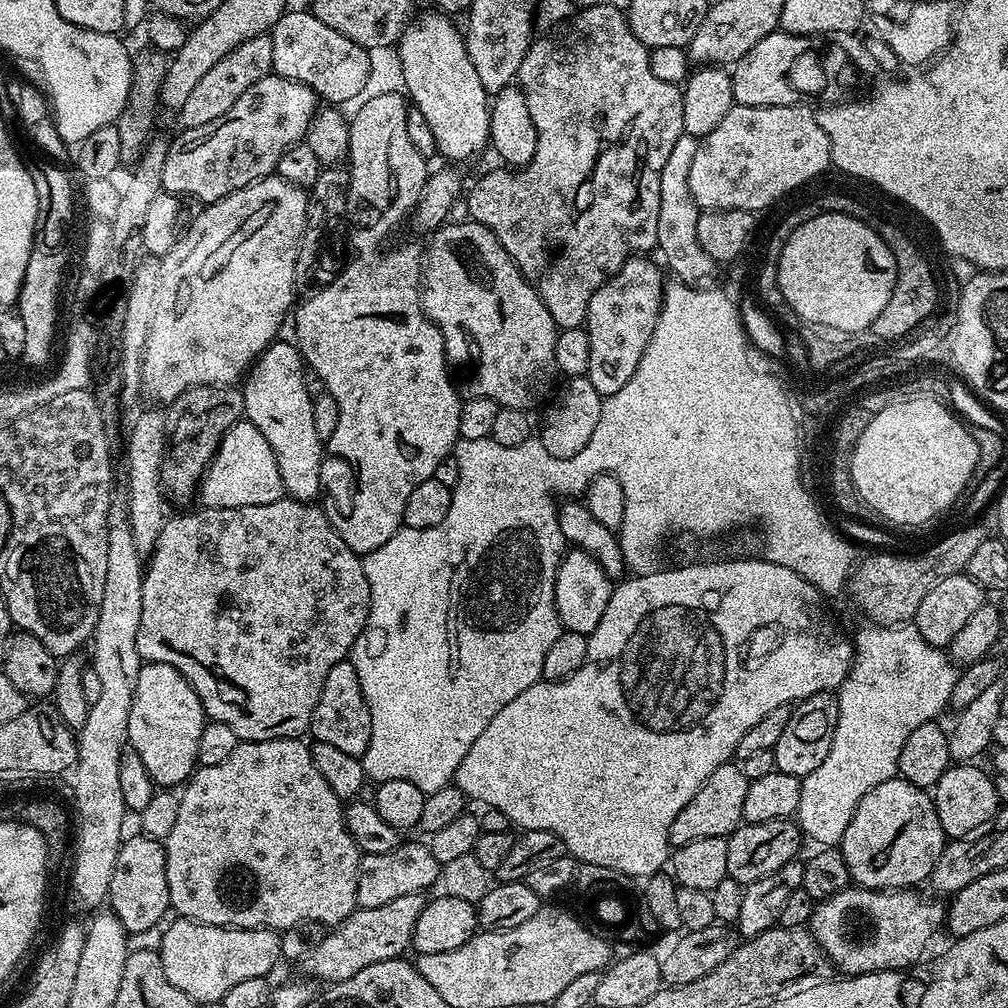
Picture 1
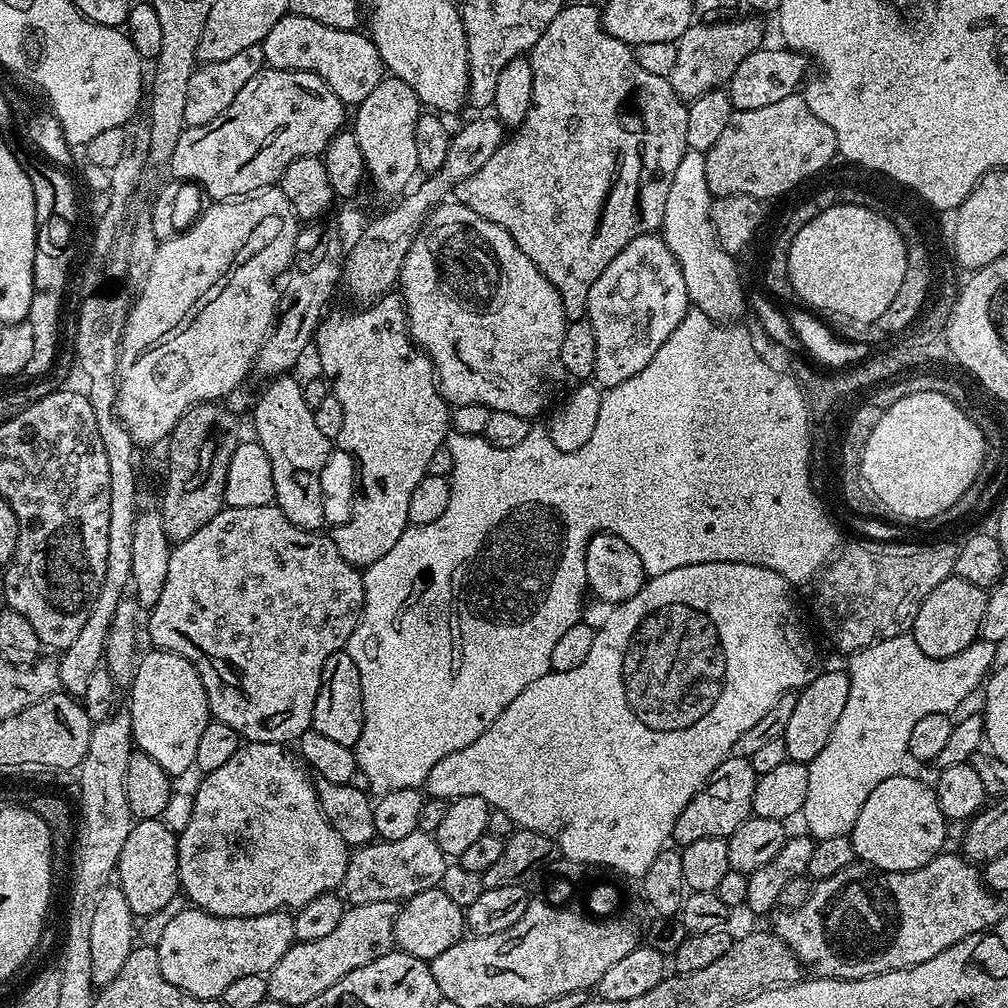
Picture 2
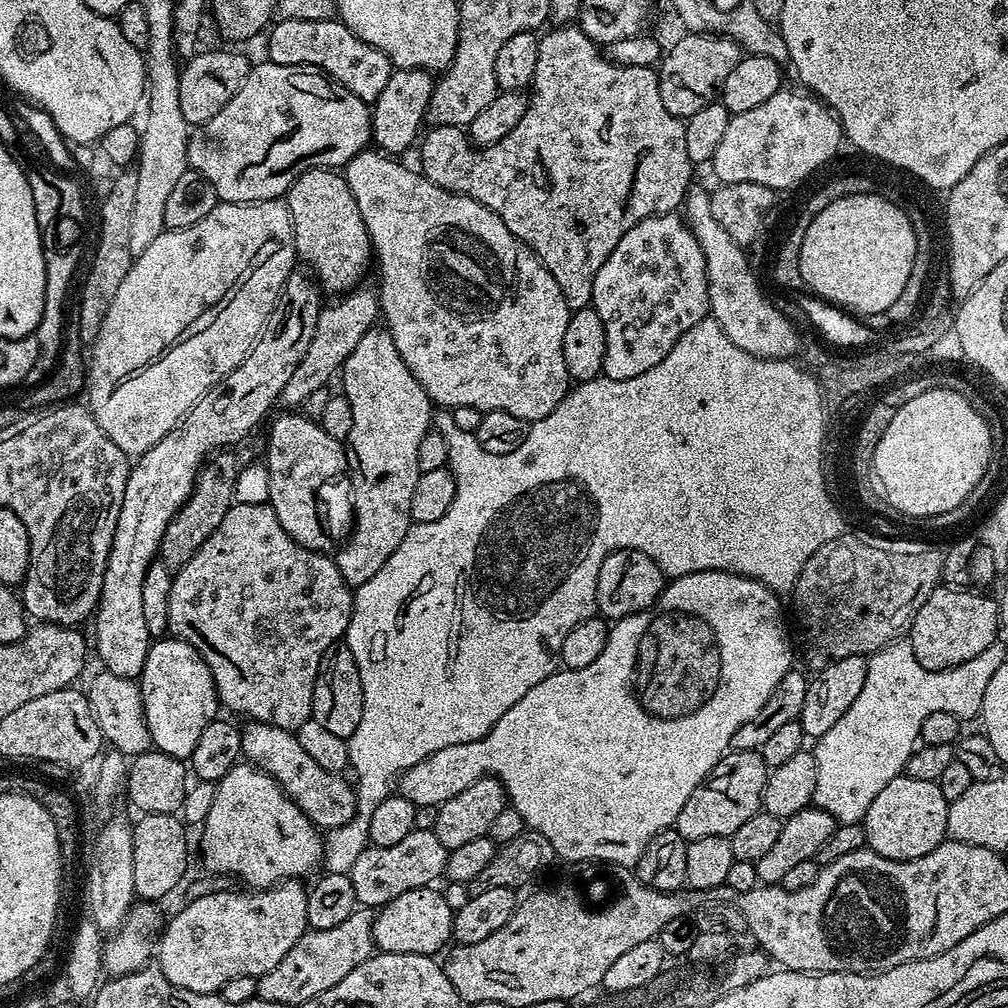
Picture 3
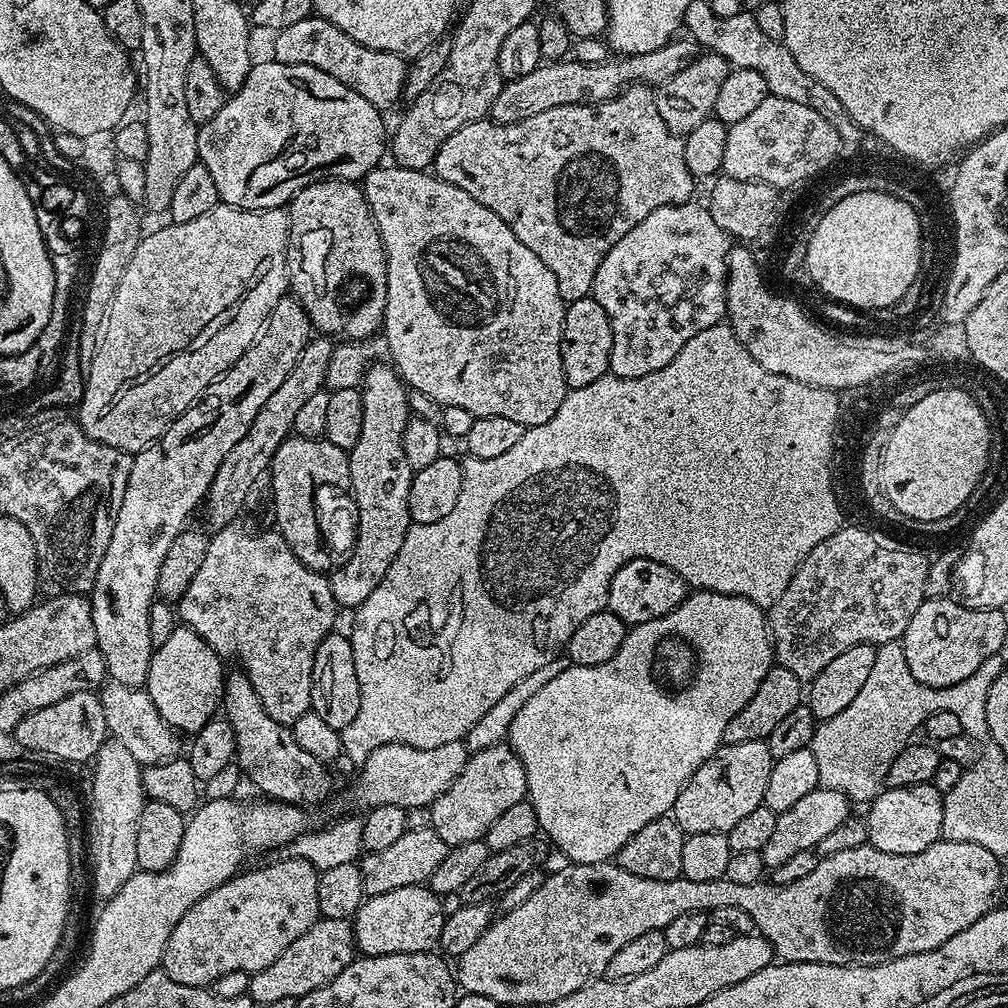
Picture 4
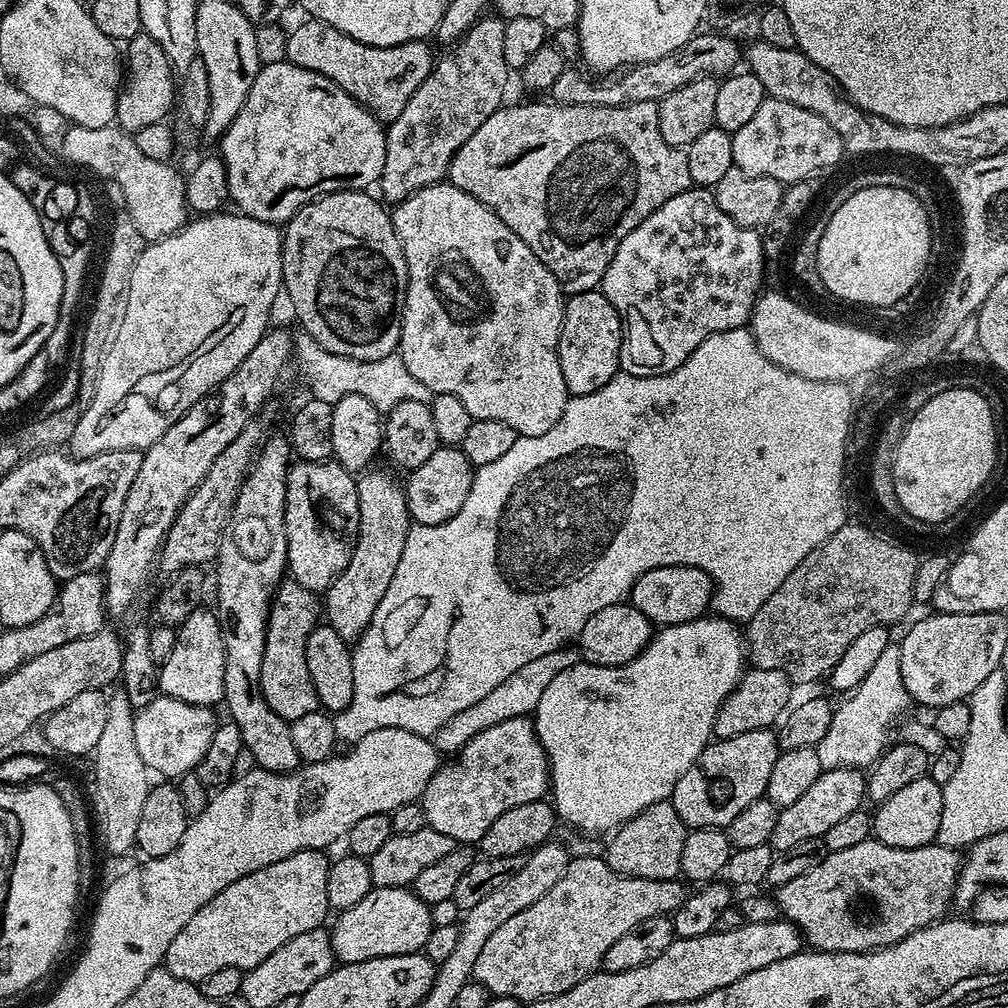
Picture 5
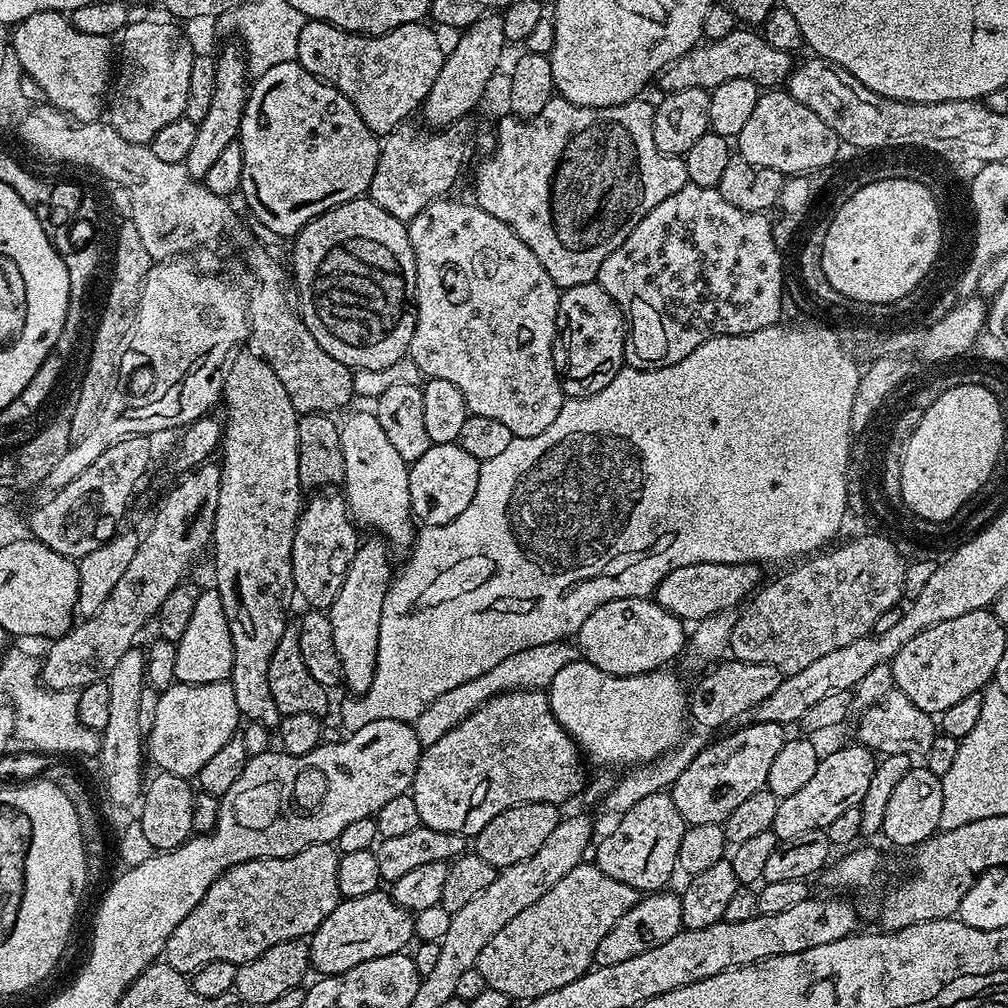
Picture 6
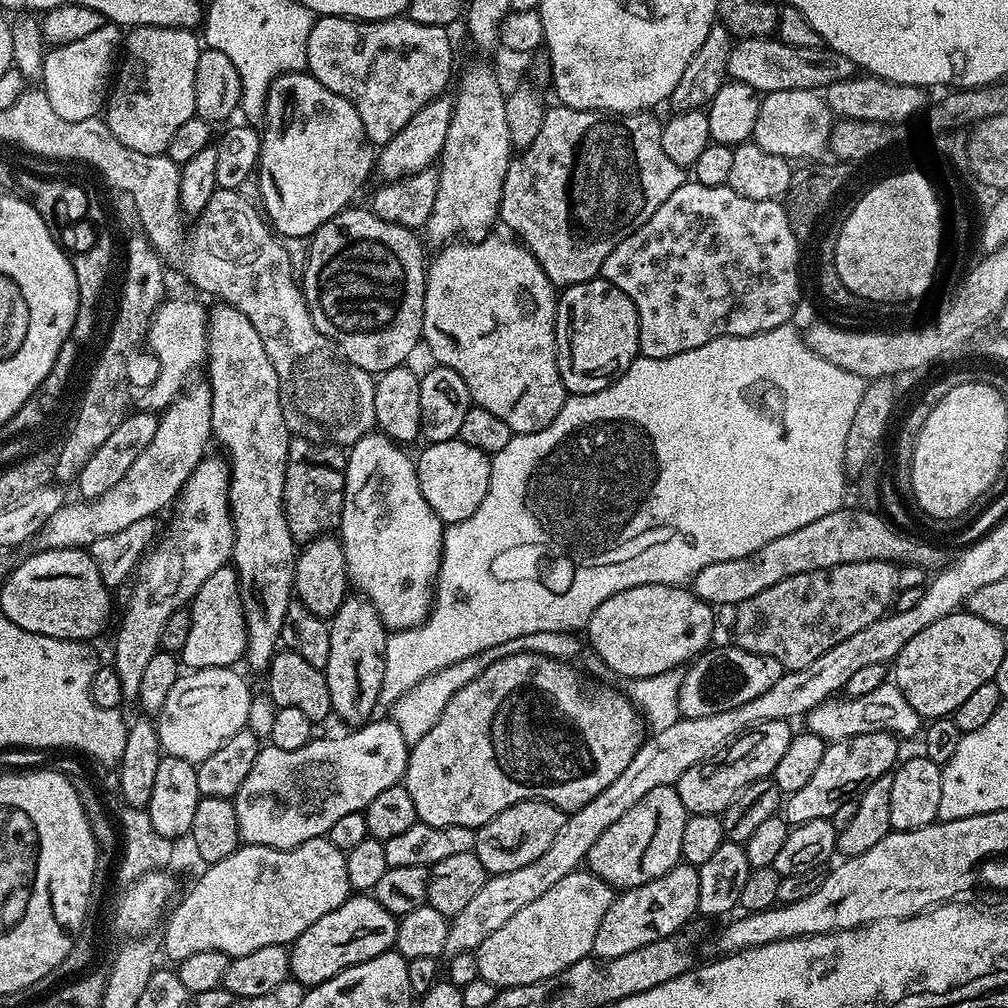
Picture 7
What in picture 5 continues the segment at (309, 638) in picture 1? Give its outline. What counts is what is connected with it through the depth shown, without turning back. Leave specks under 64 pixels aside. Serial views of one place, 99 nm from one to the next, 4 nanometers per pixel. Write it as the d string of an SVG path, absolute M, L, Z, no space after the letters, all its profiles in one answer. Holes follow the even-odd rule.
M281 580L272 599L272 609L266 626L266 650L262 650L262 694L274 710L286 721L303 718L320 708L310 669L306 667L306 638L322 620L322 604L317 593L306 590L297 580Z

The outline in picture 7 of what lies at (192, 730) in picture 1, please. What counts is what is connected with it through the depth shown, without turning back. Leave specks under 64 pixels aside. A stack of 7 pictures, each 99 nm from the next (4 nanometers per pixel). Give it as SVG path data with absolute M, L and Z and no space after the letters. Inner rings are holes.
M225 566L214 570L214 574L202 582L202 590L193 598L190 611L190 634L186 637L186 646L178 653L185 669L230 668L245 659L248 650L246 618L235 568Z

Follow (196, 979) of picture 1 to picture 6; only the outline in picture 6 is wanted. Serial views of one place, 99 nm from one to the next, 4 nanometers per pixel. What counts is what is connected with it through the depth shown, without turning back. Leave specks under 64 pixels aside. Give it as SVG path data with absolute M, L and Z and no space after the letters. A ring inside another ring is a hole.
M315 844L298 850L293 856L266 858L242 862L225 872L206 890L202 902L178 922L174 934L166 942L162 953L163 963L174 970L191 974L197 972L206 962L234 962L236 965L258 958L262 950L278 942L311 937L326 918L340 905L342 899L338 890L338 862L341 853L332 844Z

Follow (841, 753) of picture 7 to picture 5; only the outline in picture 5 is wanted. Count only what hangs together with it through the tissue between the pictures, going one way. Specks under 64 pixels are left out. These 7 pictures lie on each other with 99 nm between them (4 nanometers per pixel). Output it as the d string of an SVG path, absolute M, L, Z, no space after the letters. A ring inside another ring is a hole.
M829 768L821 771L814 783L790 806L779 809L778 822L774 822L774 834L770 841L776 852L790 850L798 842L819 840L830 830L830 826L844 817L854 814L866 800L866 776L858 768Z

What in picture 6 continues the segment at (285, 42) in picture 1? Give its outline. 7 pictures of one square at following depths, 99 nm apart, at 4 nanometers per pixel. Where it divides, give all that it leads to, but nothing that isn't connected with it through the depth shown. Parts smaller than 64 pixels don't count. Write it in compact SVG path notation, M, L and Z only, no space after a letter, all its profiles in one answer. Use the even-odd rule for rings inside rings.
M305 19L298 39L296 63L301 64L310 74L334 86L358 110L358 118L366 122L366 126L377 137L383 138L395 128L401 127L412 111L423 105L430 94L430 86L438 78L438 70L442 70L446 55L445 45L440 45L436 37L437 29L424 22L398 26L381 36L363 36L357 32L347 32L330 22Z

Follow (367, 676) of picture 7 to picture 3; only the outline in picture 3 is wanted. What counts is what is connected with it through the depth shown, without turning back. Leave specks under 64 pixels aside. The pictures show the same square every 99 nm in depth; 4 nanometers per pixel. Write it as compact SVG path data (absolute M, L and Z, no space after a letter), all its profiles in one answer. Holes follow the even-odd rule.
M380 326L372 327L364 335L362 342L354 346L350 358L346 358L344 363L343 376L342 394L350 402L350 414L354 414L354 423L350 426L350 434L346 441L346 451L347 471L352 483L355 524L344 544L344 552L337 551L334 559L345 584L355 586L362 582L370 582L370 578L374 578L374 574L382 570L386 558L390 558L390 554L394 554L394 550L402 546L402 538L406 538L408 527L414 522L410 514L410 498L414 498L414 486L420 477L418 445L432 427L434 405L426 390L422 390L418 378L410 374L410 366L402 362L392 335Z

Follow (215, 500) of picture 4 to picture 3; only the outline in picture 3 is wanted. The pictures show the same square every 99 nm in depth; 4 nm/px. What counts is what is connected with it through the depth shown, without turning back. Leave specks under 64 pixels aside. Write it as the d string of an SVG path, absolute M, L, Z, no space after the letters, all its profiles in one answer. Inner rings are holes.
M361 282L356 287L337 295L323 305L318 314L318 322L314 326L314 338L310 338L310 346L306 346L306 354L294 366L294 374L290 374L286 386L282 386L282 394L279 398L285 409L299 409L314 394L314 390L328 388L331 385L332 375L339 373L344 367L346 358L362 342L362 338L377 323L380 316L380 294L375 287L368 282Z

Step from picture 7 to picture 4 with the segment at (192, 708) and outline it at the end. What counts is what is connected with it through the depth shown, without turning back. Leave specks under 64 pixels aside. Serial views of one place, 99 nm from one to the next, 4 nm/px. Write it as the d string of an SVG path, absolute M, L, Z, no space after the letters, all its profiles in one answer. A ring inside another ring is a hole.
M109 683L99 693L100 701L106 714L106 726L111 739L122 742L130 754L142 766L161 764L167 760L177 759L180 744L177 733L164 721L162 714L158 714L158 706L150 698L144 688L127 688L121 684Z

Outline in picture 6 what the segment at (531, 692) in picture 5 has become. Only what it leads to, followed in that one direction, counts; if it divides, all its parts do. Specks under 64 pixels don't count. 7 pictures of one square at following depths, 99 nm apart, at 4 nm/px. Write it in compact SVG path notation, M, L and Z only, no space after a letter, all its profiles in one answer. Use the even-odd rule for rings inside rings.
M568 640L548 642L545 645L532 646L527 650L510 654L509 657L498 662L493 669L488 670L486 674L440 695L430 707L419 715L413 723L413 728L421 747L425 748L438 742L443 734L448 733L458 722L465 720L478 706L485 704L490 697L496 696L498 693L520 688L542 690L549 687L559 670L578 659L581 659L579 647Z

